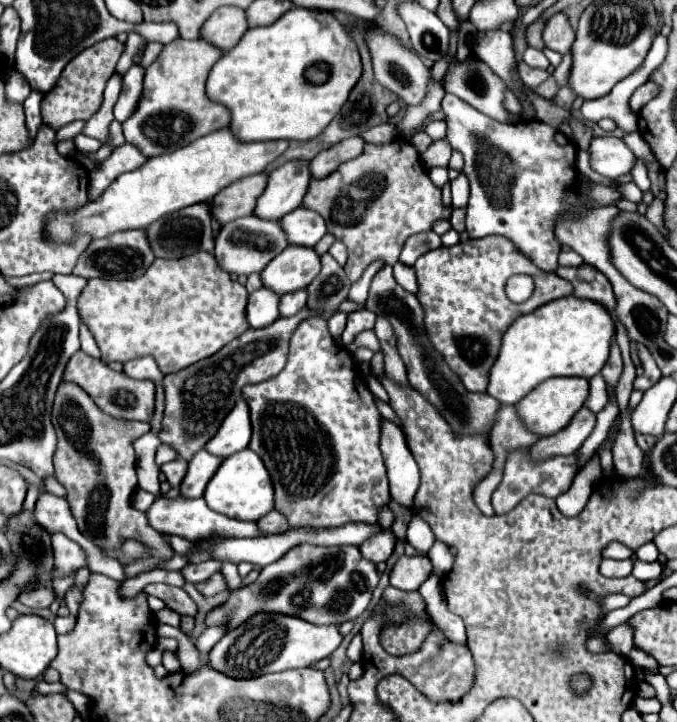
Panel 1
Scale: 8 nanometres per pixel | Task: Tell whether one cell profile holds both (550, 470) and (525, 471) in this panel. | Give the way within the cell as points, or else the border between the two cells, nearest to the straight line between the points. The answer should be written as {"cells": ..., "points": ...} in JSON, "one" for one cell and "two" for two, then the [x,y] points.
{"cells":"one","points":[[537,468]]}

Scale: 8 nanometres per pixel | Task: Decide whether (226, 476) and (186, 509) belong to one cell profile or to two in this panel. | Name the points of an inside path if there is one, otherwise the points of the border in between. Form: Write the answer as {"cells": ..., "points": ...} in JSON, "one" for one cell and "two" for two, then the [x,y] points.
{"cells":"two","points":[[203,497],[205,499],[205,502],[209,505],[209,508],[212,508],[215,512],[220,512],[225,516],[233,517],[237,520],[255,522]]}

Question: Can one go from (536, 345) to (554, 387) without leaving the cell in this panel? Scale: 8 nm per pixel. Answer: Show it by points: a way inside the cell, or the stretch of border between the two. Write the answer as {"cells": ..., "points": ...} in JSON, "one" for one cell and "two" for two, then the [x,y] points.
{"cells":"two","points":[[514,405],[549,378],[583,377],[588,379]]}

